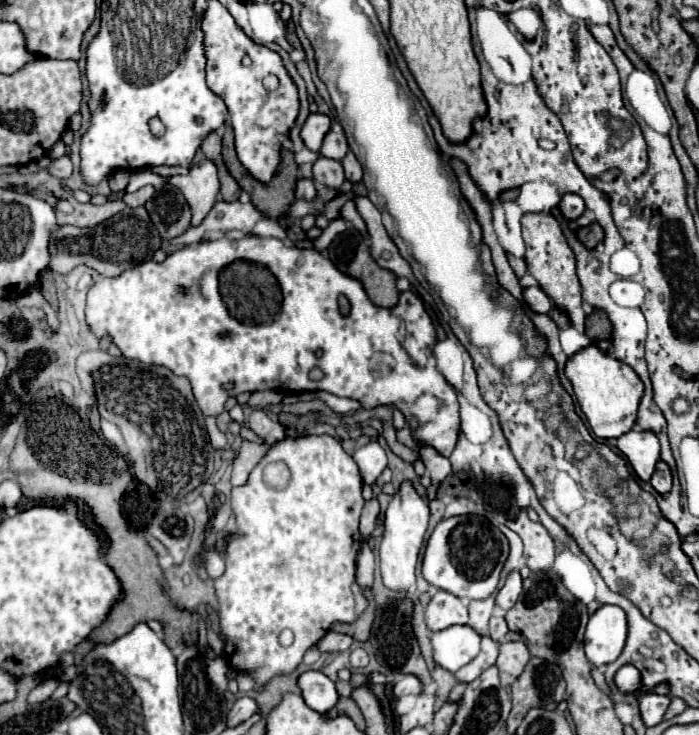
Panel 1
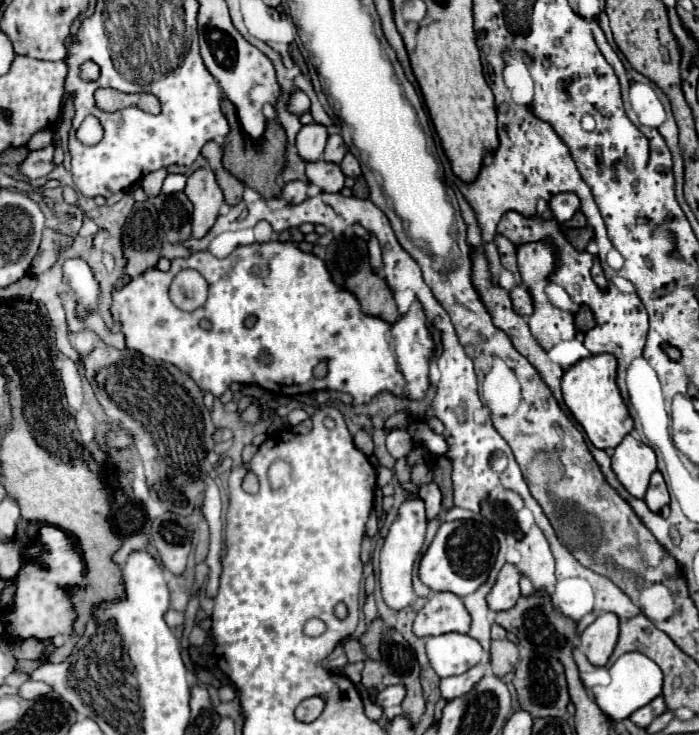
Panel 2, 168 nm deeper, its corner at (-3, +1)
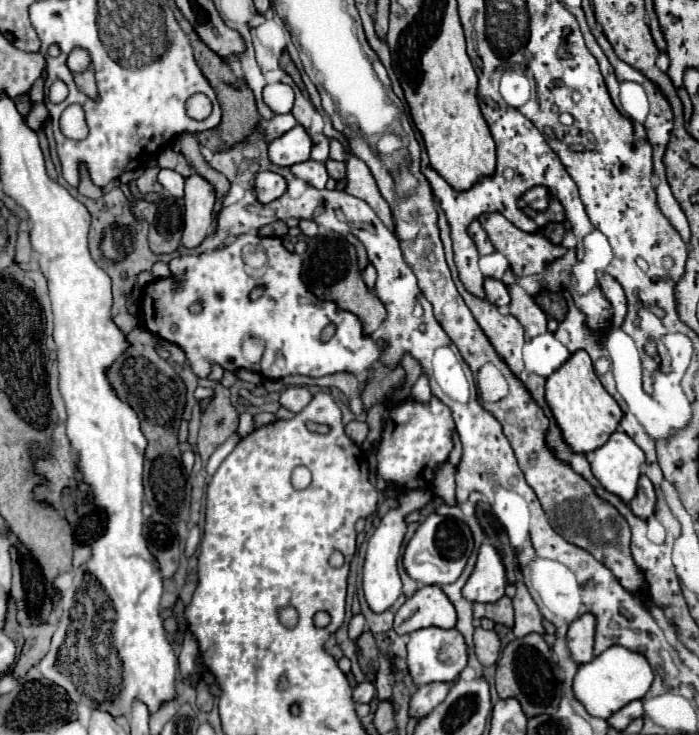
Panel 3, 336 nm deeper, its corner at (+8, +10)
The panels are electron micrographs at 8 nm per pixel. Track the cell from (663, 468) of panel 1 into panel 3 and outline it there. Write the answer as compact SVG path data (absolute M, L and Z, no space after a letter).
M645 474L639 478L637 494L629 502L629 506L639 518L649 518L655 512L655 488L653 488L651 480Z

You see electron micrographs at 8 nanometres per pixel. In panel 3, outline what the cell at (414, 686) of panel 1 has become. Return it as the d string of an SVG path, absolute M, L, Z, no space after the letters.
M363 682L363 684L359 684L359 686L353 690L353 700L355 700L355 702L371 702L371 700L375 698L375 694L377 694L375 686L373 686L371 682Z

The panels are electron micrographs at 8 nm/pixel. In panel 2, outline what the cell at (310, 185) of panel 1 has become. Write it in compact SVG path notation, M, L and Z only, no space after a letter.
M290 181L290 183L286 183L282 187L282 199L290 201L292 205L298 205L298 203L302 203L308 197L306 189L308 189L306 183L302 183L302 181Z

